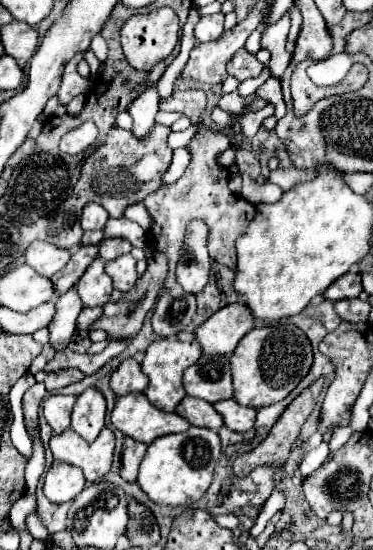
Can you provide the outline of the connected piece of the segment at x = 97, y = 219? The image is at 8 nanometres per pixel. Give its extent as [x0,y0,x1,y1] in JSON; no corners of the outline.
[81,203,109,231]

